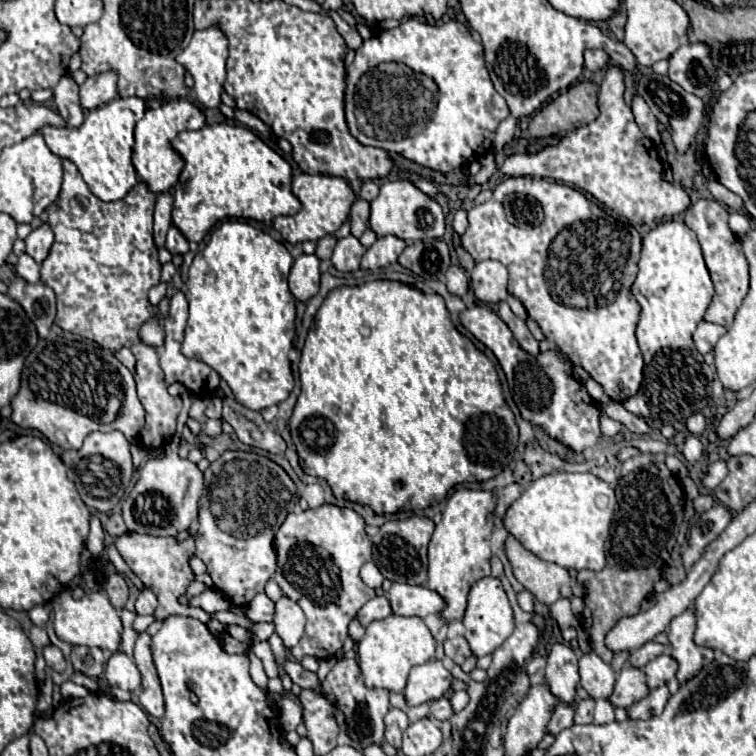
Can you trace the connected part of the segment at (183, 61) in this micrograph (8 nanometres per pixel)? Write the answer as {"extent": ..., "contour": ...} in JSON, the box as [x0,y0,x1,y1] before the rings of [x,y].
{"extent":[177,27,227,109],"contour":[[[217,27],[195,31],[191,43],[177,55],[177,63],[187,69],[193,77],[193,93],[197,101],[207,109],[217,109],[221,105],[221,91],[225,81],[225,61],[227,61],[227,39]]]}

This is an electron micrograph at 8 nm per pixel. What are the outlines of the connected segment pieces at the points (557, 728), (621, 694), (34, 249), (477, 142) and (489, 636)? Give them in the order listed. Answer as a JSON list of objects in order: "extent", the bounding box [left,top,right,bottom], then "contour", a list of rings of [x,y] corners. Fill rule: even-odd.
[{"extent":[547,703,573,735],"contour":[[[557,703],[555,711],[551,715],[551,721],[547,725],[547,733],[557,735],[561,733],[561,729],[569,729],[573,725],[573,707],[565,705],[565,703]]]},{"extent":[609,665,649,707],"contour":[[[629,665],[621,669],[615,683],[615,691],[609,697],[609,701],[615,707],[629,707],[635,701],[647,697],[647,693],[649,693],[649,685],[645,685],[645,673]]]},{"extent":[25,225,53,263],"contour":[[[41,225],[35,231],[31,231],[31,235],[25,239],[25,247],[27,253],[37,261],[43,263],[49,255],[49,249],[53,245],[53,231],[49,229],[49,225]]]},{"extent":[345,19,509,173],"contour":[[[405,19],[401,21],[399,27],[389,29],[389,31],[381,31],[375,33],[371,39],[363,41],[363,45],[355,51],[355,59],[351,63],[351,67],[347,69],[347,89],[345,89],[345,119],[347,119],[347,127],[351,131],[351,135],[369,147],[379,147],[385,149],[389,153],[399,153],[409,161],[415,161],[423,167],[429,167],[433,171],[439,173],[449,173],[457,167],[463,167],[471,161],[475,161],[477,157],[481,157],[483,153],[487,153],[487,149],[491,147],[491,139],[499,127],[499,123],[503,119],[509,117],[509,107],[505,103],[505,99],[495,91],[491,79],[489,79],[489,71],[485,67],[485,59],[483,59],[483,47],[471,37],[469,29],[465,25],[461,25],[459,21],[447,21],[443,25],[425,25],[419,23],[417,19]]]},{"extent":[463,577,515,657],"contour":[[[483,577],[471,587],[463,625],[465,625],[465,639],[467,639],[475,657],[491,655],[513,633],[513,627],[515,627],[513,625],[513,611],[509,607],[503,585],[497,577]]]}]

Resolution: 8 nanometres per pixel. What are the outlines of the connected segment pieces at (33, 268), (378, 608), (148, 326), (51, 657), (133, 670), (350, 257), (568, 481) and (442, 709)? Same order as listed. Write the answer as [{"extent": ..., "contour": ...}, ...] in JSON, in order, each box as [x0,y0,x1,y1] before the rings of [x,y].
[{"extent":[15,253,39,283],"contour":[[[23,253],[21,257],[19,257],[19,263],[15,265],[15,269],[17,269],[17,275],[21,277],[21,279],[25,279],[25,281],[29,281],[29,283],[39,283],[39,265],[27,255],[27,253]]]},{"extent":[357,597,391,627],"contour":[[[375,597],[361,607],[361,611],[357,613],[357,619],[363,627],[367,627],[371,621],[379,621],[379,619],[387,617],[389,613],[391,613],[389,601],[385,597]]]},{"extent":[139,297,169,349],"contour":[[[165,297],[165,299],[159,303],[159,313],[139,329],[139,339],[141,339],[145,345],[155,347],[155,349],[159,349],[159,347],[163,345],[163,341],[165,341],[165,329],[163,329],[163,327],[165,327],[165,317],[167,317],[167,313],[169,313],[169,303],[167,303],[167,301],[169,301],[169,299]]]},{"extent":[43,645,65,673],"contour":[[[49,645],[43,649],[43,655],[45,655],[45,661],[47,665],[57,671],[57,673],[63,673],[65,671],[65,659],[63,659],[63,653],[55,647],[55,645]]]},{"extent":[105,651,141,691],"contour":[[[115,651],[107,665],[105,665],[105,679],[111,687],[119,687],[125,691],[139,691],[141,689],[141,675],[131,657],[127,657],[123,651]]]},{"extent":[331,235,365,273],"contour":[[[353,235],[339,239],[335,245],[335,251],[331,255],[331,263],[335,265],[337,271],[349,273],[349,271],[357,271],[359,269],[359,259],[365,253],[365,247],[359,243],[359,239],[355,239]]]},{"extent":[505,471,615,571],"contour":[[[559,471],[543,475],[511,503],[505,515],[505,529],[543,561],[575,571],[599,571],[605,567],[605,541],[609,539],[615,505],[615,491],[607,481],[591,473]]]},{"extent":[429,697,453,721],"contour":[[[445,697],[429,701],[429,709],[431,709],[431,717],[437,719],[437,721],[445,721],[445,719],[449,719],[453,715],[449,699],[445,699]]]}]

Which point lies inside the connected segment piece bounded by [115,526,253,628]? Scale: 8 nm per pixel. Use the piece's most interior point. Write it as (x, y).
(161, 563)

